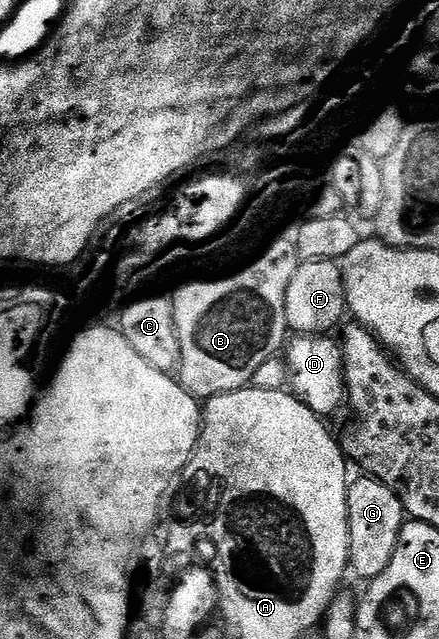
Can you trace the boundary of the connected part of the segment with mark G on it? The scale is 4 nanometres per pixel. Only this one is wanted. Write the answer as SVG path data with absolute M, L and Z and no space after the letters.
M358 475L346 487L348 507L348 566L351 574L373 579L388 567L404 524L404 510L400 499L387 485L369 475Z

